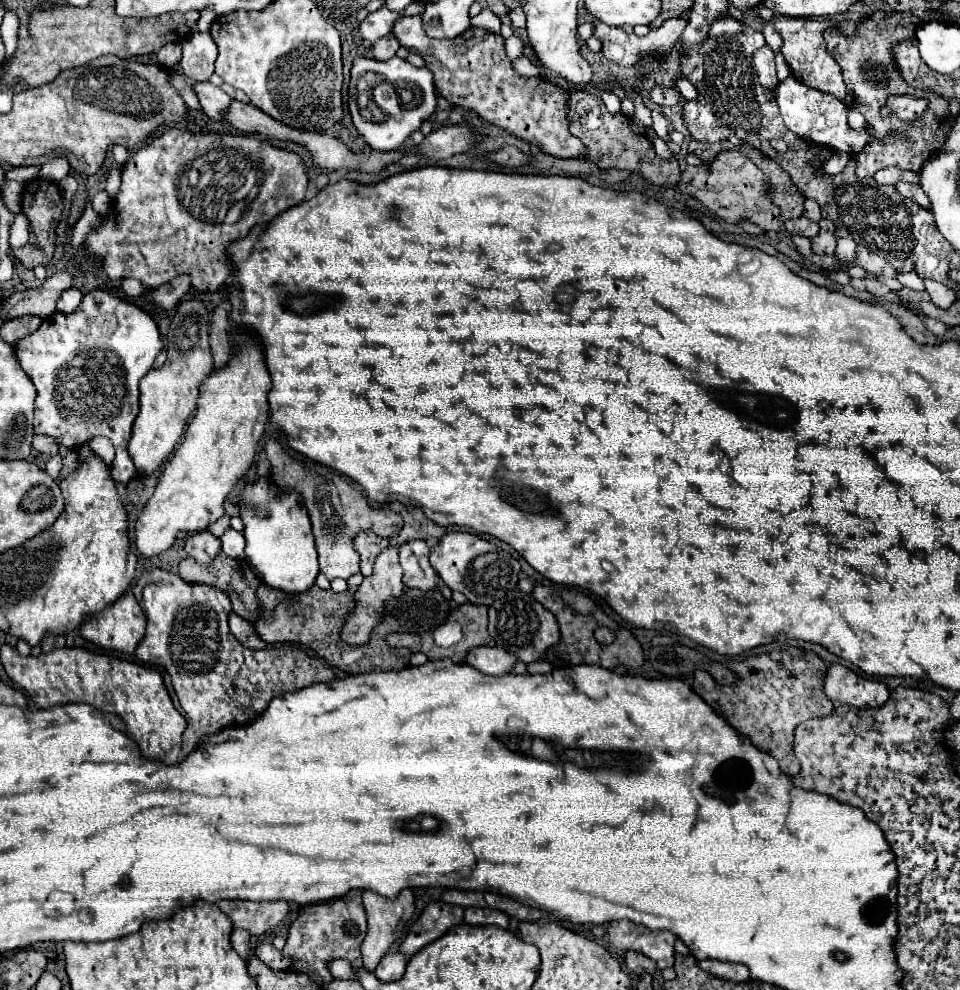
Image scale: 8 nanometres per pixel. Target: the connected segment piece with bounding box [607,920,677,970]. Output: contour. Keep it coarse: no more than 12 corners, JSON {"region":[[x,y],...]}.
{"region":[[629,920],[607,924],[619,950],[643,952],[659,970],[673,966],[677,936]]}

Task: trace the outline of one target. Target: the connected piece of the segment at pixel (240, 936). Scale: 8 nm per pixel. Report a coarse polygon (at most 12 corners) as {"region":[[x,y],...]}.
{"region":[[235,928],[231,944],[245,960],[253,956],[249,940],[251,934]]}

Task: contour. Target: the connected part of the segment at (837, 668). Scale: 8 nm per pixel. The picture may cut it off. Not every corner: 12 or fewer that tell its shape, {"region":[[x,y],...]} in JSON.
{"region":[[843,664],[827,670],[831,702],[879,708],[889,688]]}

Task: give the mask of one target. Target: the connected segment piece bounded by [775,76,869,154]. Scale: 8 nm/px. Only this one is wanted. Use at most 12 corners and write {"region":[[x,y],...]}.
{"region":[[793,76],[775,98],[793,134],[855,154],[867,130],[847,126],[847,106]]}

